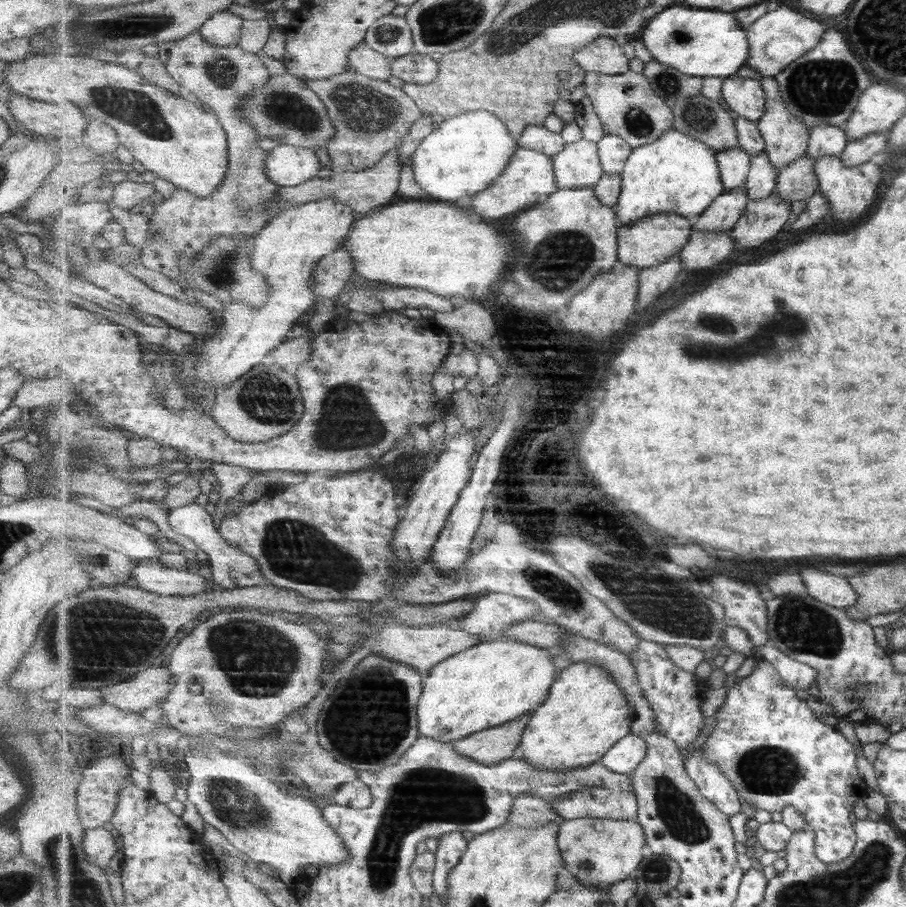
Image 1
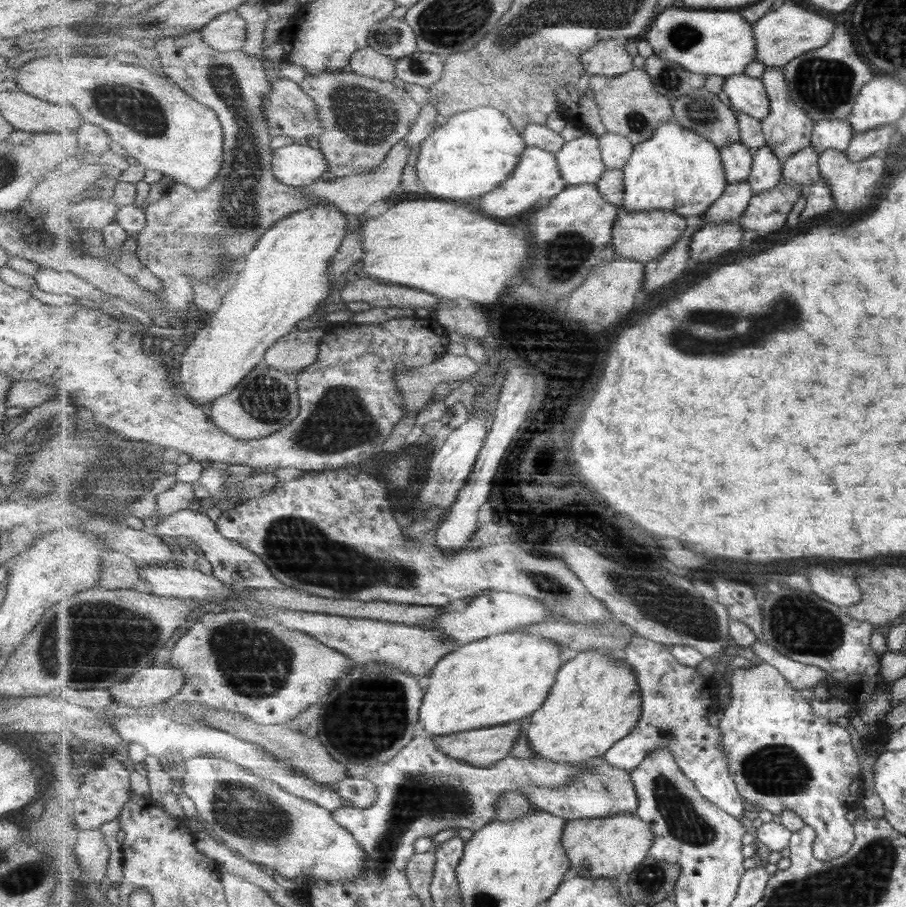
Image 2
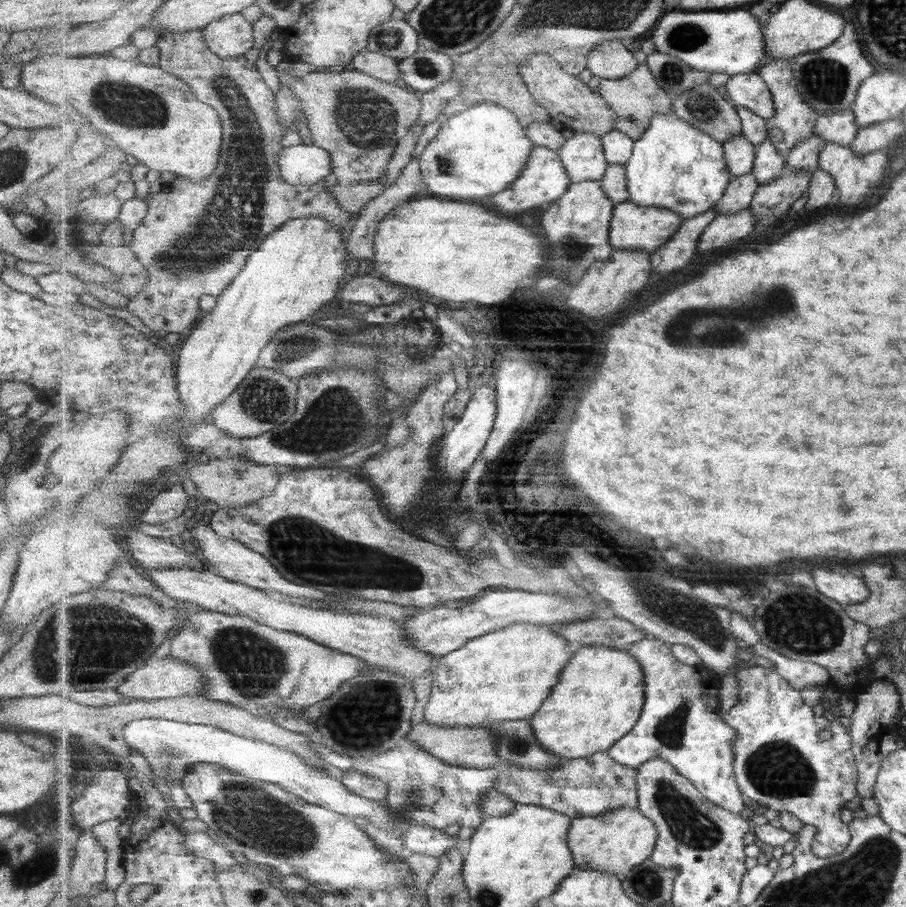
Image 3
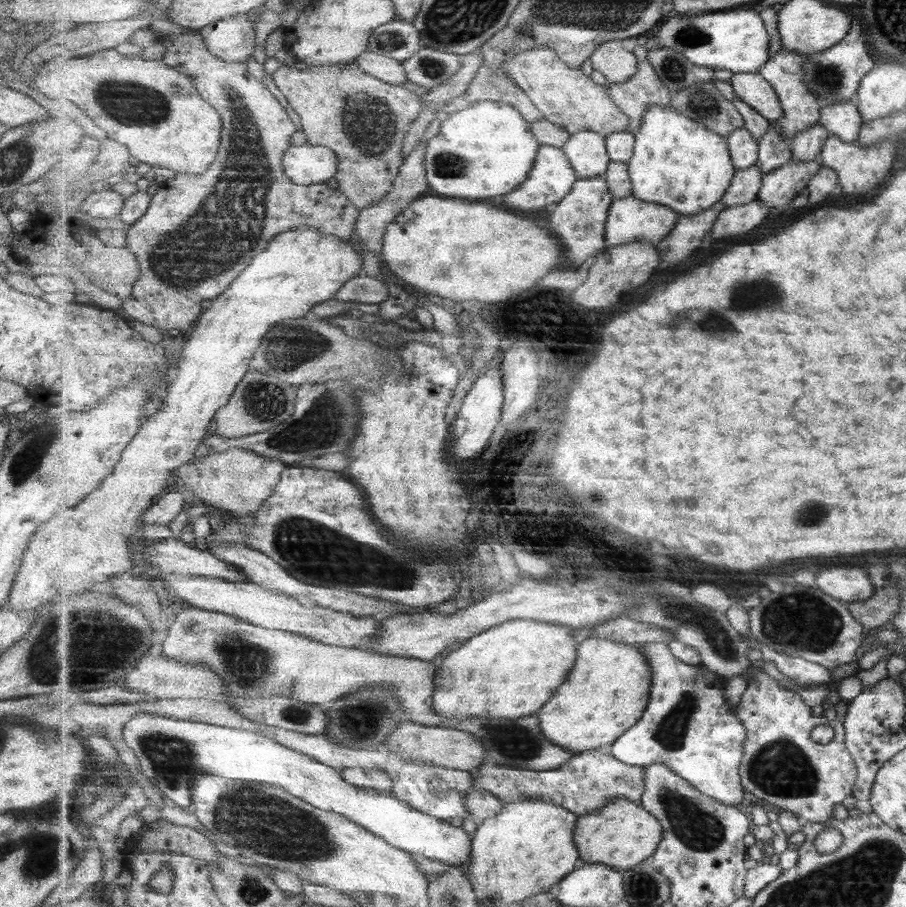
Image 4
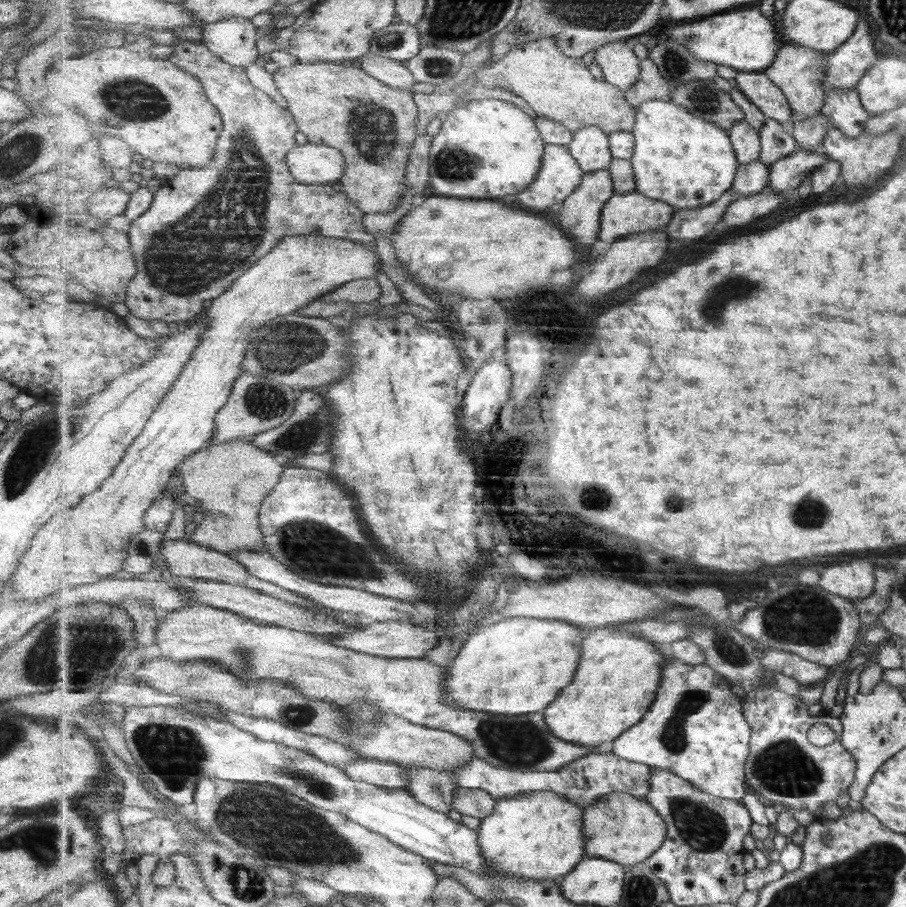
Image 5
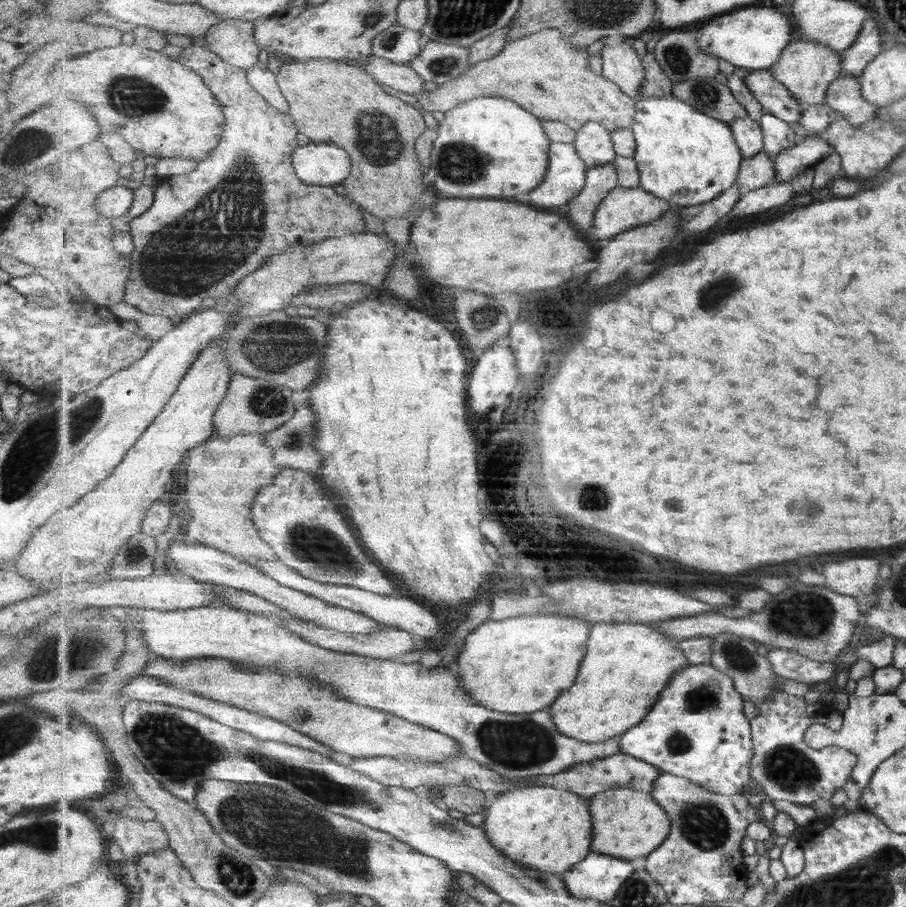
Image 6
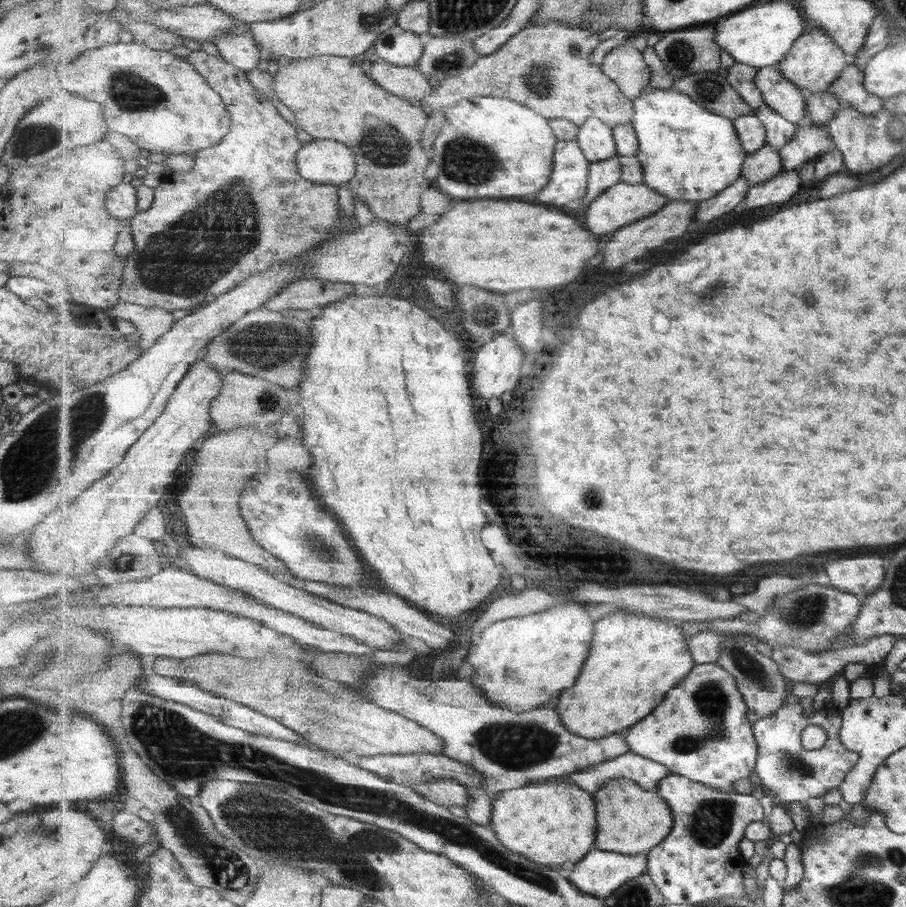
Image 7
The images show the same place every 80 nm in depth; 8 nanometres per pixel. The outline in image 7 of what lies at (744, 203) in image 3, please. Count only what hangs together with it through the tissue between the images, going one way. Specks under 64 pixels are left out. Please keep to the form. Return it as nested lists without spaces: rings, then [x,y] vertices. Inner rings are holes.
[[[766,143],[757,152],[748,154],[742,176],[746,176],[751,185],[759,185],[772,180],[781,171],[783,171],[783,163],[779,150]]]

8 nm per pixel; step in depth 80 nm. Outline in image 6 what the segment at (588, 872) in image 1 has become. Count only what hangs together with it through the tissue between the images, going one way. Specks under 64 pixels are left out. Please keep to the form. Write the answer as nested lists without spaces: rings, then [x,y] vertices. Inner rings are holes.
[[[613,788],[612,790],[601,792],[590,801],[593,814],[593,840],[592,852],[600,852],[615,856],[621,860],[631,862],[635,858],[648,857],[657,847],[660,847],[672,831],[672,820],[669,813],[661,807],[660,802],[651,793],[643,793],[635,788]]]

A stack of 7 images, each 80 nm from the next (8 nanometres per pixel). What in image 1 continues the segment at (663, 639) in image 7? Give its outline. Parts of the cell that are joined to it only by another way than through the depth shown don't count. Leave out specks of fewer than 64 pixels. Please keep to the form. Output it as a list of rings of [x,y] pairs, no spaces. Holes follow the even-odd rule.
[[[572,662],[559,672],[547,700],[537,707],[524,732],[517,758],[547,771],[573,771],[602,761],[607,752],[632,733],[632,704],[612,674],[594,664]]]

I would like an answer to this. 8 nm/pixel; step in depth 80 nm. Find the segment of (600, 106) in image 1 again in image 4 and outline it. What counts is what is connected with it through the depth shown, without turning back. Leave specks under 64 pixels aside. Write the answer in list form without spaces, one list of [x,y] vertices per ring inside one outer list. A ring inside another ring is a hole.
[[[646,59],[638,63],[637,74],[627,83],[606,83],[609,96],[632,120],[628,131],[637,134],[643,124],[645,113],[651,104],[672,104],[671,90],[661,80],[656,68]]]

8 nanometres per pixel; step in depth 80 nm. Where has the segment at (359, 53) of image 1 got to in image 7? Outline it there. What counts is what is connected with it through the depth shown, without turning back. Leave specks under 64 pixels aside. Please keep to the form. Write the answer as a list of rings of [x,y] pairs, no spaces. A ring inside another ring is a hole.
[[[379,59],[368,65],[373,80],[381,84],[385,90],[407,98],[418,100],[429,96],[434,89],[427,78],[417,67],[400,67]]]

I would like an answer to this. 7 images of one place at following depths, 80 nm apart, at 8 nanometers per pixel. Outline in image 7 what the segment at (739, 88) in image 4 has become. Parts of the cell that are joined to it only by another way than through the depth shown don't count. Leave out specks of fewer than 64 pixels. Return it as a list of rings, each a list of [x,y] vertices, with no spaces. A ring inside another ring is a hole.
[[[775,65],[760,68],[755,79],[768,106],[795,124],[804,122],[808,93],[803,88],[783,76]]]

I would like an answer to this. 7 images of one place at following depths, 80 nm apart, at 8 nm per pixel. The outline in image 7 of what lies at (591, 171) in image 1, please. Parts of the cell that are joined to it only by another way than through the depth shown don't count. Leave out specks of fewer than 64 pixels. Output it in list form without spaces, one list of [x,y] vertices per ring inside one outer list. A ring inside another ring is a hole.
[[[595,116],[580,127],[578,141],[591,164],[618,155],[614,129]]]

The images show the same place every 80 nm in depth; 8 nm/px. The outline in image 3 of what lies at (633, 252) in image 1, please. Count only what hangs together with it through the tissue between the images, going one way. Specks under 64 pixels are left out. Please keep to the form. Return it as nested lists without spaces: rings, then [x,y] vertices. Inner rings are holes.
[[[630,200],[616,205],[610,227],[610,240],[619,251],[639,251],[653,254],[667,244],[677,234],[684,223],[683,216],[668,208],[657,206],[639,206]]]

